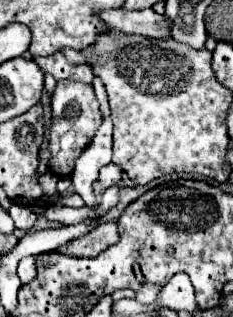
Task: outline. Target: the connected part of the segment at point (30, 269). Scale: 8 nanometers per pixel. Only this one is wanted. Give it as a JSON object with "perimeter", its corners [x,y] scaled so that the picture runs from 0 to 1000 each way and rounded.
{"perimeter":[[[116,808],[82,826],[82,845],[73,845],[73,864],[90,877],[90,896],[124,896],[142,883],[142,871],[159,864],[159,845],[150,845],[150,820],[142,808]]]}

